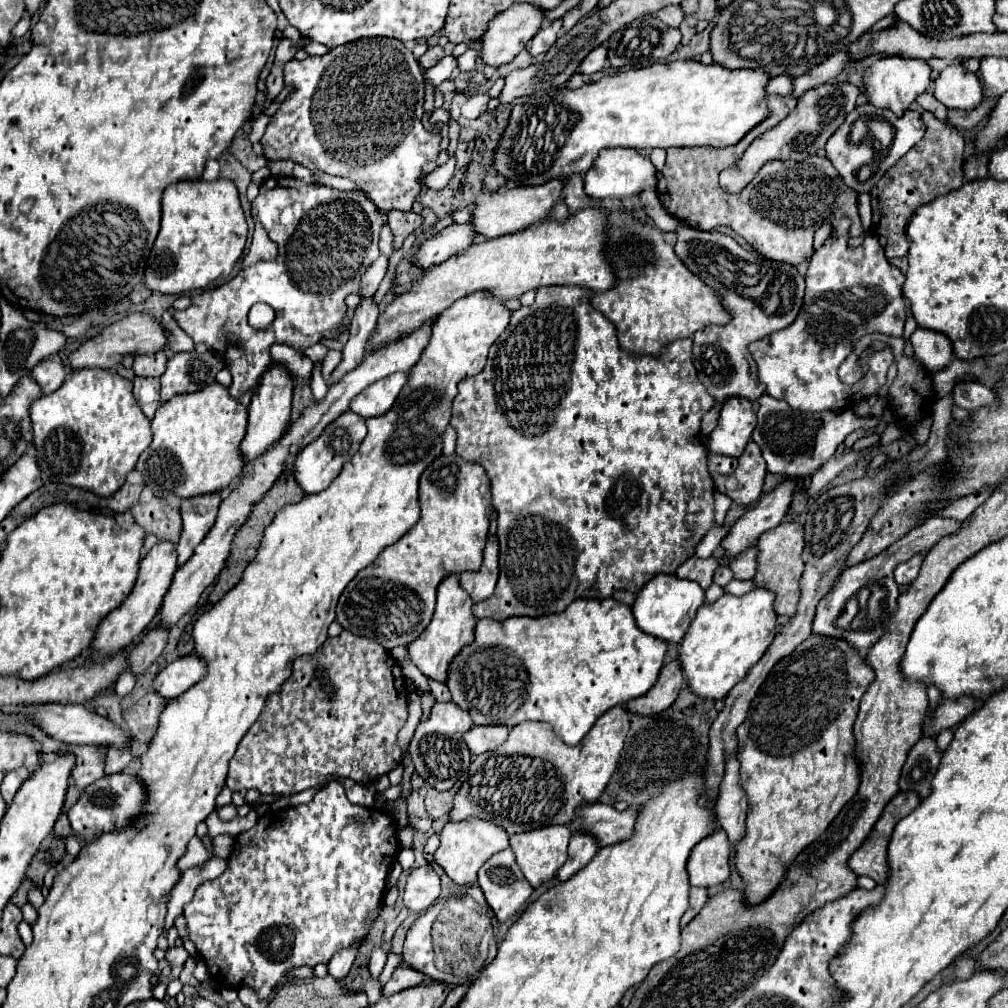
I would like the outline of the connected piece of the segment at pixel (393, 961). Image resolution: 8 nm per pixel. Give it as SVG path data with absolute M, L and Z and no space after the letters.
M388 953L388 961L386 961L386 967L384 967L382 975L380 975L380 983L386 983L386 981L390 979L390 975L392 975L392 971L394 971L394 967L398 967L398 963L400 963L400 961L402 961L402 959L400 959L398 955Z

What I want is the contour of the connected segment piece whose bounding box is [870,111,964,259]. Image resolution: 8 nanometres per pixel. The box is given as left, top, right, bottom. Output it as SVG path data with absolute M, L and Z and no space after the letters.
M922 113L922 121L926 125L926 135L920 143L916 143L896 165L892 165L886 175L876 183L870 191L872 197L872 227L874 233L886 237L886 257L904 257L908 253L908 237L906 227L910 217L920 205L932 203L936 197L946 195L948 191L958 189L964 183L962 173L962 155L964 155L964 139L962 133L948 123L938 121L932 113Z

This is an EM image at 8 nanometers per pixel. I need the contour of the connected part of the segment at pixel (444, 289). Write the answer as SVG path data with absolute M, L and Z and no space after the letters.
M584 209L568 217L566 223L548 219L544 223L536 223L536 227L528 227L524 233L476 241L472 247L452 255L448 261L434 265L418 283L410 287L410 291L398 295L384 309L374 335L376 347L400 339L424 321L440 315L456 299L462 299L478 289L488 289L504 301L548 285L576 285L590 291L606 291L612 287L614 275L602 255L604 225L604 211Z

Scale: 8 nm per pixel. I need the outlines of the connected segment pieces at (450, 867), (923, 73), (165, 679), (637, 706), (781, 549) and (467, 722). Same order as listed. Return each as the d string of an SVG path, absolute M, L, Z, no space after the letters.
M472 817L472 819L464 819L460 823L446 823L440 831L440 847L434 853L434 863L438 863L444 873L456 883L456 885L464 885L470 887L476 883L476 875L480 871L480 867L498 851L504 851L508 847L508 833L504 831L504 827L488 823L484 819Z
M884 57L880 61L876 61L864 75L864 83L866 83L866 93L868 93L868 101L876 107L888 107L892 109L896 115L902 115L908 105L916 99L916 95L924 93L930 85L930 65L924 59L910 59L910 57Z
M196 655L180 657L158 673L158 677L154 679L154 689L166 699L180 697L184 691L196 685L206 675L206 671L208 665L204 659Z
M670 661L660 669L660 675L658 675L658 681L654 683L654 687L648 693L644 693L642 697L628 701L626 709L632 713L640 713L640 715L660 713L676 701L676 697L682 689L682 683L684 683L684 675L682 675L680 663Z
M798 521L792 523L780 523L778 527L766 531L758 539L758 569L756 569L756 587L764 587L776 593L774 609L778 615L794 617L796 607L800 601L800 579L804 573L804 561L802 561L802 551L804 551L804 527Z
M434 703L428 719L420 721L414 737L410 741L410 759L414 763L414 771L436 789L450 789L470 765L470 751L460 741L462 735L472 727L472 719L466 711L462 711L456 703Z

